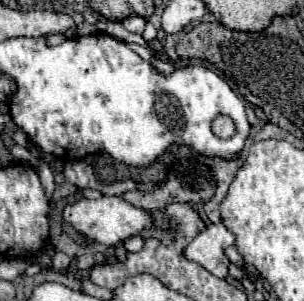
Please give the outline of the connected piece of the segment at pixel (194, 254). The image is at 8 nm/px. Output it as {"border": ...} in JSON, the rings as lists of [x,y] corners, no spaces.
{"border":[[[220,222],[206,226],[186,248],[184,258],[204,266],[210,274],[218,278],[228,276],[228,258],[224,256],[224,248],[232,246],[236,236]]]}

